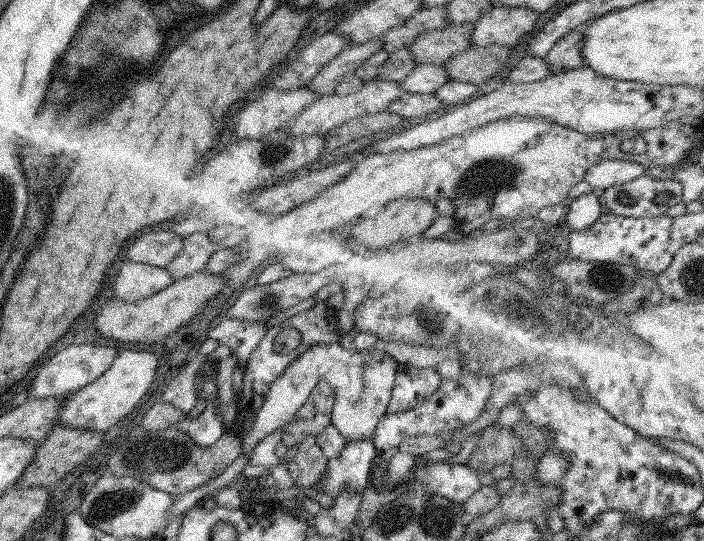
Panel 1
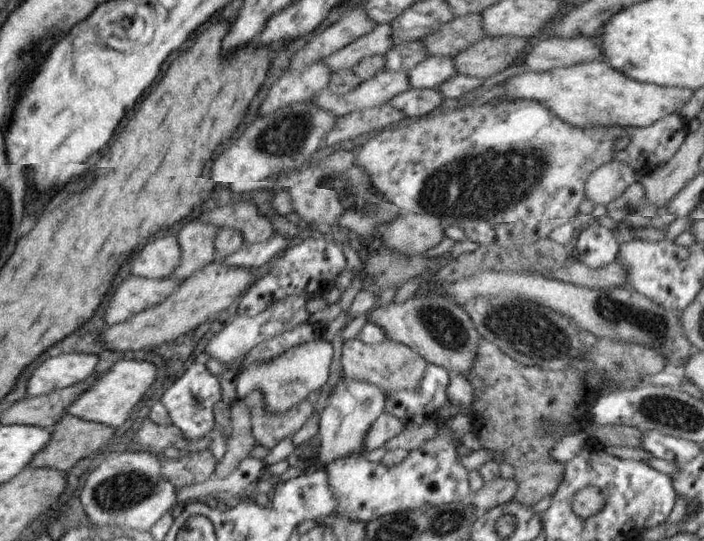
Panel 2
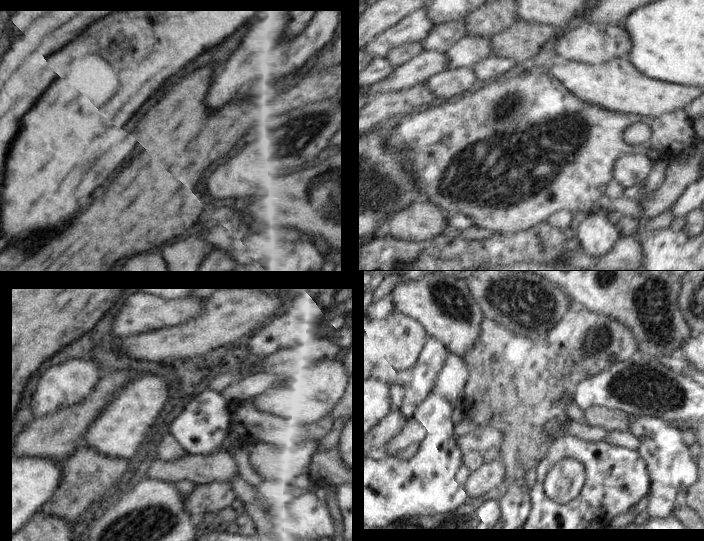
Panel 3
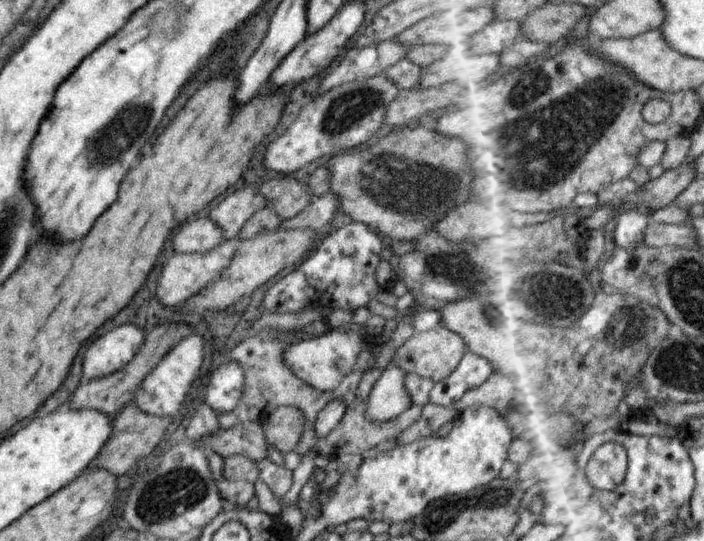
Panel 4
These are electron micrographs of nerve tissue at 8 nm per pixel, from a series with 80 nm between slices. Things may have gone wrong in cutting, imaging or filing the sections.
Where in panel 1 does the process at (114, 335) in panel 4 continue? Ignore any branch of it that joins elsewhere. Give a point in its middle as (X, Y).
(75, 369)

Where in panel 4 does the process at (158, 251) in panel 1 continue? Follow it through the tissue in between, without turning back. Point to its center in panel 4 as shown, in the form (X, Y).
(203, 236)

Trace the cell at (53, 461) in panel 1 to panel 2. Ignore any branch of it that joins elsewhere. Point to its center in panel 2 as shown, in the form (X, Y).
(76, 437)

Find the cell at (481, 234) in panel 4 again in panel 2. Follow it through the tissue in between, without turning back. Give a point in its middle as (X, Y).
(414, 233)

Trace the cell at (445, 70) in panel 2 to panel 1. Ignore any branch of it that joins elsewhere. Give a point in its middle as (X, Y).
(426, 79)

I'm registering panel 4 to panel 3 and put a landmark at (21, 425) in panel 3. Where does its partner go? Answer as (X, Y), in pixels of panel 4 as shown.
(62, 388)

